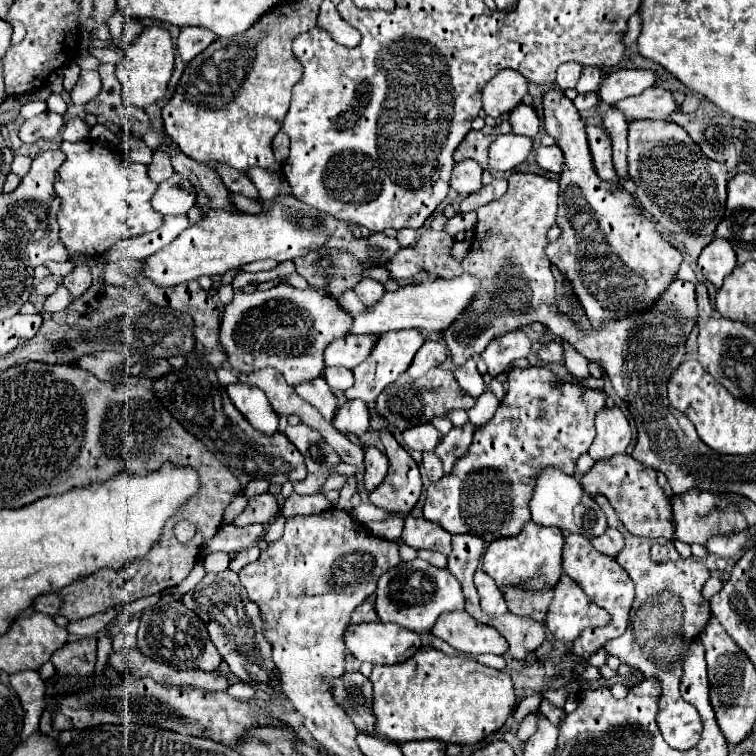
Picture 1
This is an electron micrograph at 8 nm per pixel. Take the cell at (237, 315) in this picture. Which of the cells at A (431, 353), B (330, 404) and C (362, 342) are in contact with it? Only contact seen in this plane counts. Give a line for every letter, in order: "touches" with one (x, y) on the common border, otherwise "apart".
A: apart
B: touches (308, 381)
C: touches (330, 344)

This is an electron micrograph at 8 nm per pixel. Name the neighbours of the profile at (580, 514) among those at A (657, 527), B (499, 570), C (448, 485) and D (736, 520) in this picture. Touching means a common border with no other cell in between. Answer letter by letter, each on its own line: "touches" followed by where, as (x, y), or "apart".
A: touches (584, 491)
B: touches (548, 525)
C: touches (535, 476)
D: apart

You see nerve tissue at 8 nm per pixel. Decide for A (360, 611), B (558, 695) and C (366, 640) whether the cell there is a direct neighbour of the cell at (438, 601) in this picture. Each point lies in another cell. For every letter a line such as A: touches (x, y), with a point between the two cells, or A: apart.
A: touches (374, 607)
B: apart
C: touches (399, 625)

